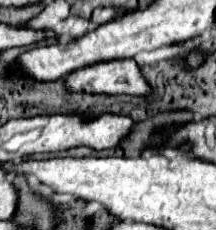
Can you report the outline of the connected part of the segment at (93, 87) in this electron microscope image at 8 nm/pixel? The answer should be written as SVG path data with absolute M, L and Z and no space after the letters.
M112 60L106 64L94 64L80 68L66 78L66 84L74 92L96 92L96 94L132 94L146 96L150 88L140 74L134 60Z

